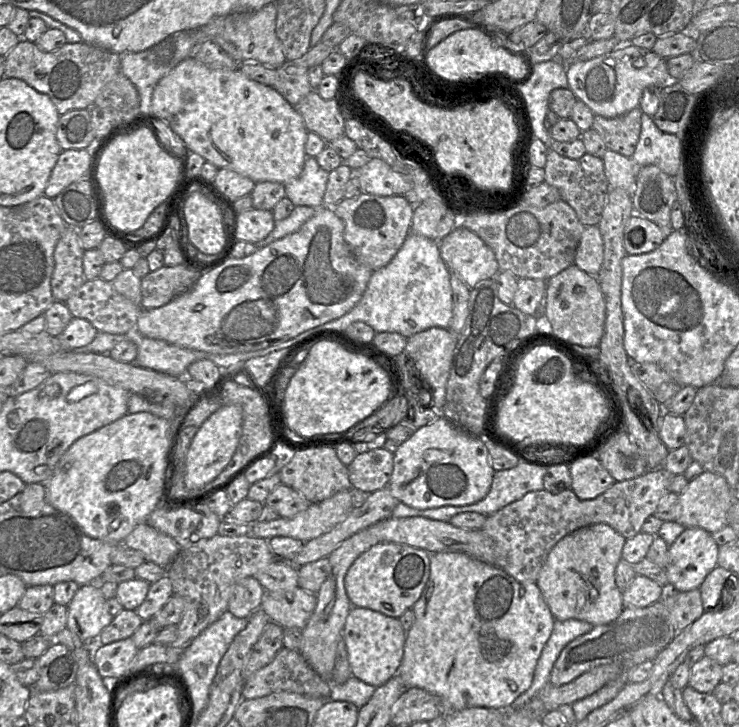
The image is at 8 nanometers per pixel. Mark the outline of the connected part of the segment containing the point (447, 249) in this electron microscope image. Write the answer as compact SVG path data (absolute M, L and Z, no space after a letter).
M456 227L438 243L440 255L449 270L470 289L499 272L492 249L465 227Z

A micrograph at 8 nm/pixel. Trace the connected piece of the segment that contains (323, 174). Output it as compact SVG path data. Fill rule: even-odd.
M307 156L301 174L285 185L285 194L295 206L320 208L326 191L329 172L317 162L316 157Z

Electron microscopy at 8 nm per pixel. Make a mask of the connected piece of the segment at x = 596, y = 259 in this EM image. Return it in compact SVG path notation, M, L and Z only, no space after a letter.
M598 225L585 226L574 265L590 276L597 277L603 262L603 240Z

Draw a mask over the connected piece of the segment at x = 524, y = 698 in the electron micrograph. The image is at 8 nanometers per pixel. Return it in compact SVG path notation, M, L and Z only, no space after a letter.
M577 619L555 620L552 634L537 662L531 687L520 695L510 708L520 708L531 698L536 697L538 692L549 683L553 665L563 648L591 631L593 627L591 623Z

